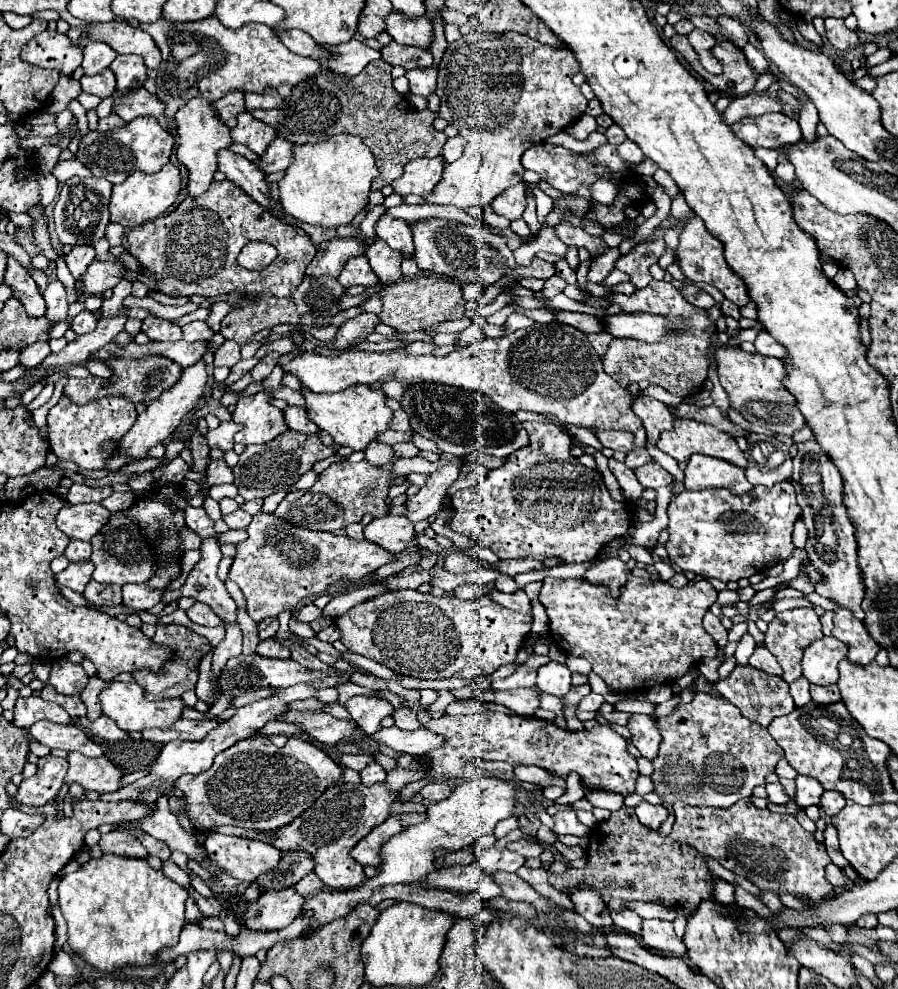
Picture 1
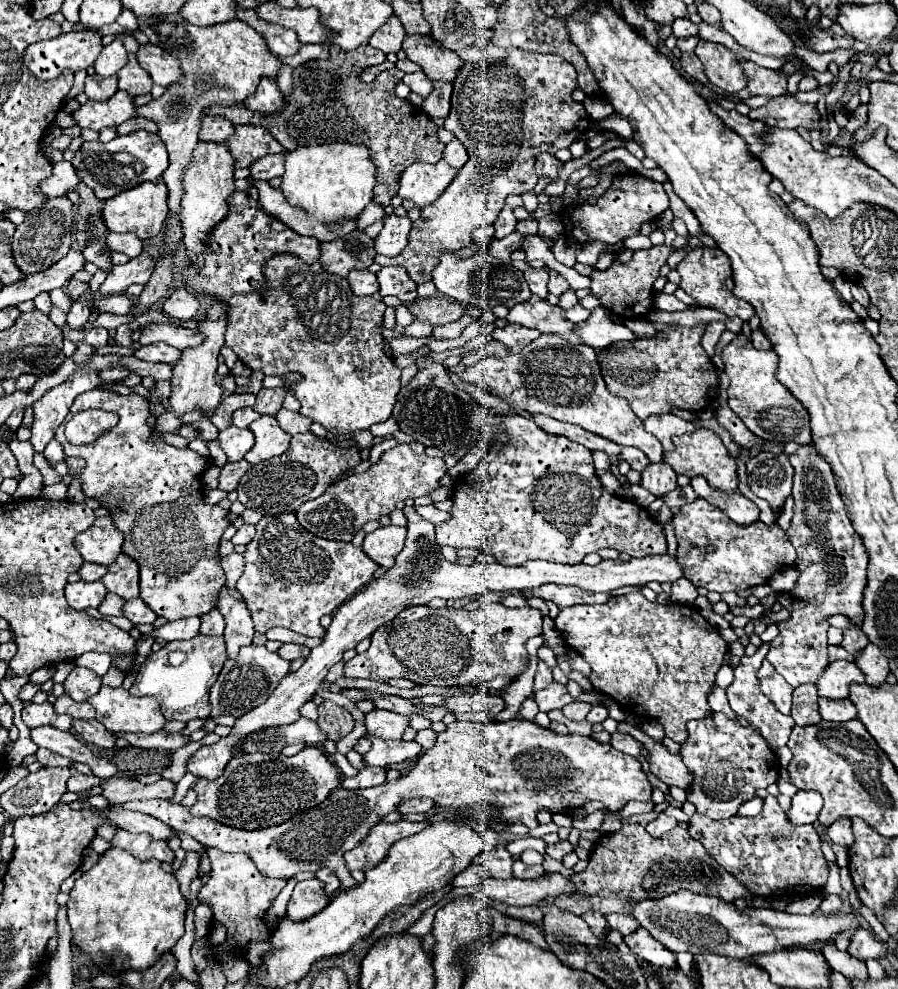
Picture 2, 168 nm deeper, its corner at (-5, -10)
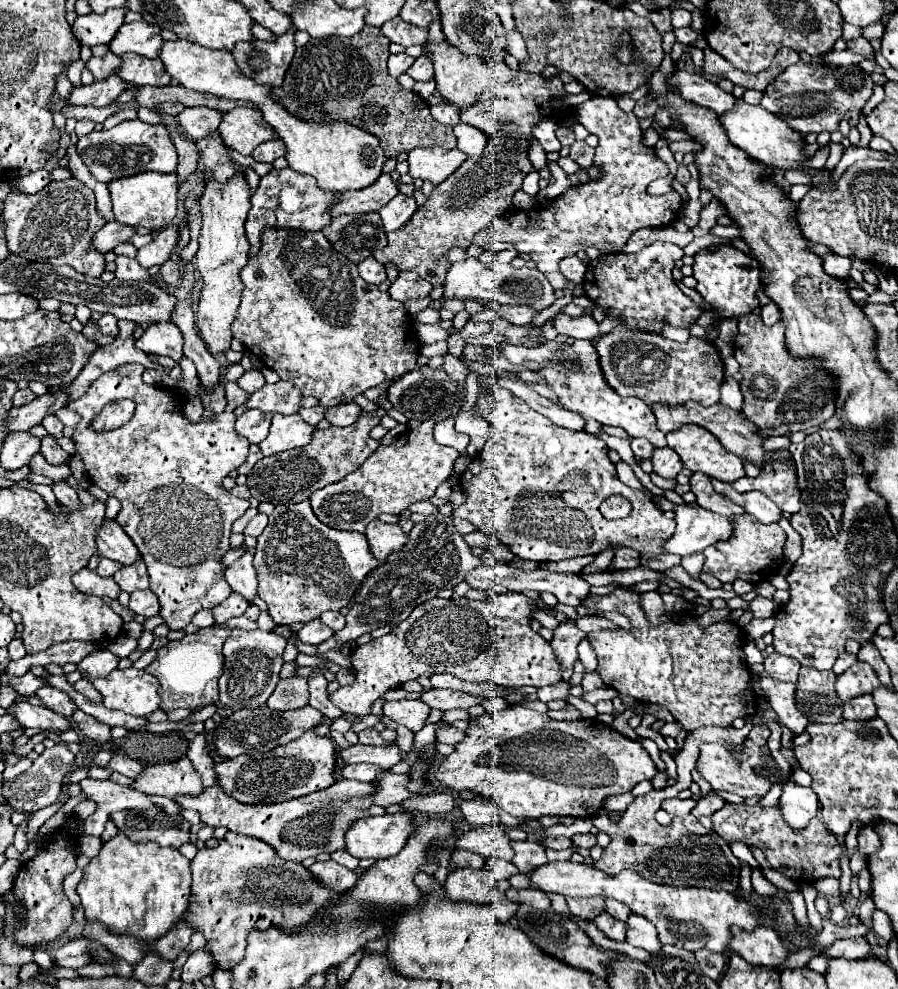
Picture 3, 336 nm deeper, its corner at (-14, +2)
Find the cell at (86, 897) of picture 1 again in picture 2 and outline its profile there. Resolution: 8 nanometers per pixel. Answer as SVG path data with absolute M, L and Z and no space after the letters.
M109 848L101 854L99 862L83 872L83 876L75 882L69 892L69 924L73 928L73 942L79 944L83 952L87 952L93 960L101 962L103 954L113 958L113 966L117 970L151 968L163 952L169 952L175 942L183 936L183 918L185 918L185 898L179 890L179 884L173 874L163 872L157 860L137 860L123 848Z

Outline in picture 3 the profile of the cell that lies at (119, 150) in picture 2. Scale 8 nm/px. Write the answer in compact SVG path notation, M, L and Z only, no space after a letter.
M138 118L124 120L110 130L92 130L90 134L80 136L76 144L76 152L88 166L90 174L104 184L148 170L168 174L176 170L176 162L178 162L178 154L170 140L168 128L164 128L164 124L146 124Z

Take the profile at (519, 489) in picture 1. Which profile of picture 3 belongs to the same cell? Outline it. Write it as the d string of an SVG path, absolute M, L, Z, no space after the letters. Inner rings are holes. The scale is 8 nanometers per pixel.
M494 388L478 400L478 406L492 428L492 436L460 476L460 486L468 500L452 510L452 518L472 522L492 540L506 544L518 558L538 564L598 554L606 546L632 546L638 552L658 556L658 544L674 534L676 524L672 518L666 518L666 514L644 492L632 490L618 480L604 440L588 432L574 432L552 424L506 388ZM610 496L622 496L632 504L626 518L606 520L600 514L600 504Z

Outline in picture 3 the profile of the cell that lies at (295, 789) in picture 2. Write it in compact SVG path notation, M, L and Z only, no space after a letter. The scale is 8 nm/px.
M314 732L302 734L298 740L278 746L258 758L238 756L234 760L222 760L214 764L218 786L234 800L242 804L280 804L292 798L300 798L318 790L324 790L336 782L336 748L330 736L316 736Z

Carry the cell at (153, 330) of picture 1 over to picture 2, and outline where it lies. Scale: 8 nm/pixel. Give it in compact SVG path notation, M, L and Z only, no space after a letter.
M157 342L157 344L147 344L141 346L139 350L133 352L133 356L137 356L139 360L145 362L165 362L165 364L175 364L181 356L181 350L165 344L165 342Z

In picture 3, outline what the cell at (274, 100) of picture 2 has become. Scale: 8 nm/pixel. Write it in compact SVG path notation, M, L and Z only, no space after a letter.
M292 28L290 32L286 32L286 36L280 36L276 38L276 42L264 42L264 40L254 40L252 46L236 46L234 48L234 58L236 58L236 64L238 68L248 76L252 78L256 84L266 84L266 86L282 86L282 80L284 80L284 74L286 74L286 68L290 66L290 60L294 56L294 32L296 28Z

